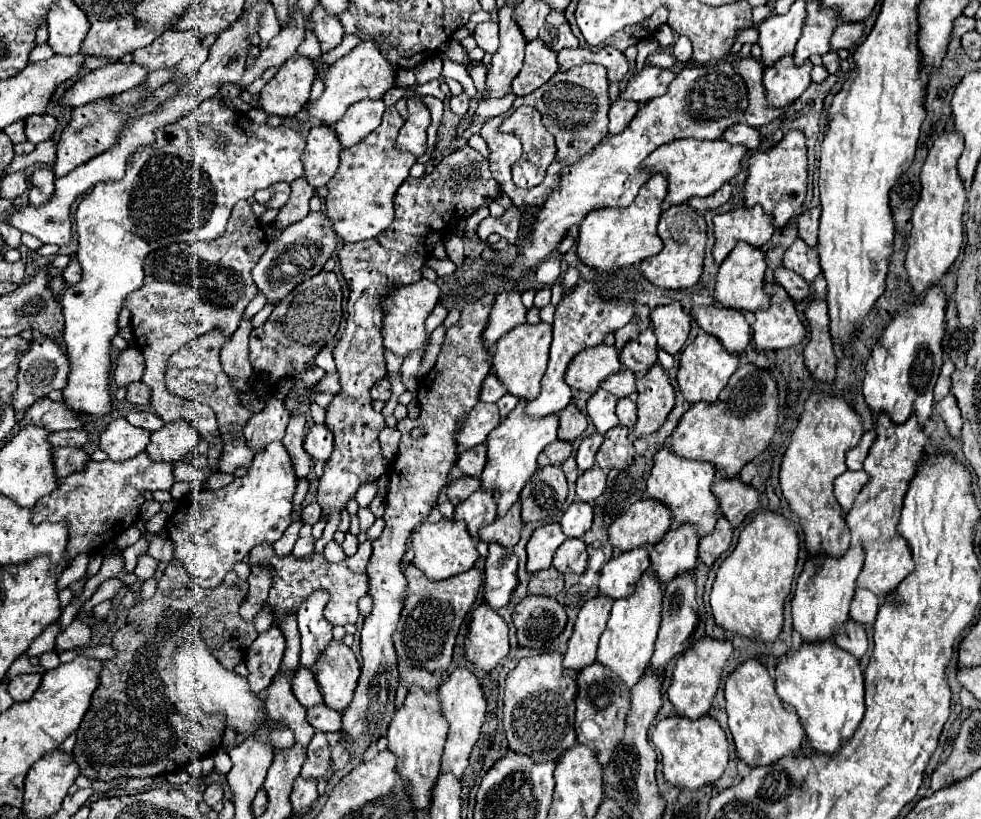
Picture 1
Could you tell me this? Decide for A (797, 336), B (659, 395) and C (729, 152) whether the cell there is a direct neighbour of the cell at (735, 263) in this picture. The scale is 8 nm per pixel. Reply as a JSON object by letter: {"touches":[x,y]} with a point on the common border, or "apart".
{"A":{"touches":[767,308]},"B":"apart","C":"apart"}

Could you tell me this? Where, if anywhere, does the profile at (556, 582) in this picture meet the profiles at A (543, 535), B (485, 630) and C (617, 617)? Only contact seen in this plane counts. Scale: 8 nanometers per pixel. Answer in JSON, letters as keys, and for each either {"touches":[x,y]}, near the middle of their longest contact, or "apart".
{"A":{"touches":[541,570]},"B":"apart","C":"apart"}

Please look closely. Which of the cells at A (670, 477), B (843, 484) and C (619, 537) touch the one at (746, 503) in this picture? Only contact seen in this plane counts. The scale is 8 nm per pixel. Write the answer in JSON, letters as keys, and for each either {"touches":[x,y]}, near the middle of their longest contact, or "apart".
{"A":{"touches":[715,494]},"B":"apart","C":"apart"}

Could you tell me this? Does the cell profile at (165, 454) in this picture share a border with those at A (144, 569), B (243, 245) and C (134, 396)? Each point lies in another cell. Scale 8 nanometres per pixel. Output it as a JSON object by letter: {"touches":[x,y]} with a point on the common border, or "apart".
{"A":"apart","B":{"touches":[186,422]},"C":"apart"}

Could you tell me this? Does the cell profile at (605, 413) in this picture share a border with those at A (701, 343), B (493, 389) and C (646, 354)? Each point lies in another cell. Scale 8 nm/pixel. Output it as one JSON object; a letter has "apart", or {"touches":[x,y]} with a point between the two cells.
{"A":"apart","B":"apart","C":"apart"}

